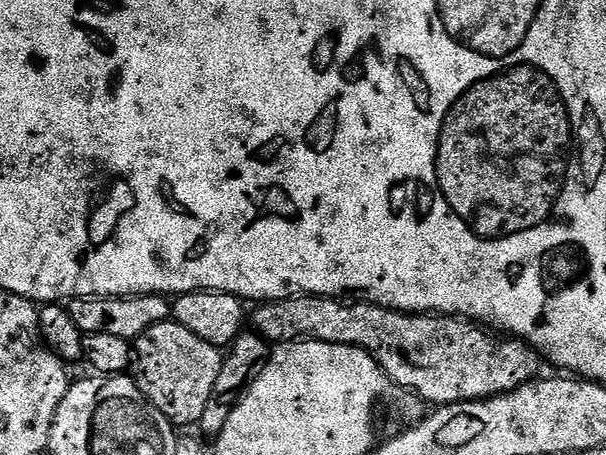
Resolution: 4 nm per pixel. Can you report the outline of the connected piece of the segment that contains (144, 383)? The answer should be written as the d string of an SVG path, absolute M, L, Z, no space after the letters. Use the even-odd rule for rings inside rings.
M172 319L156 323L156 327L148 327L144 335L135 337L132 342L132 376L138 390L175 427L197 426L201 422L216 375L220 375L222 359L223 354L219 350Z

